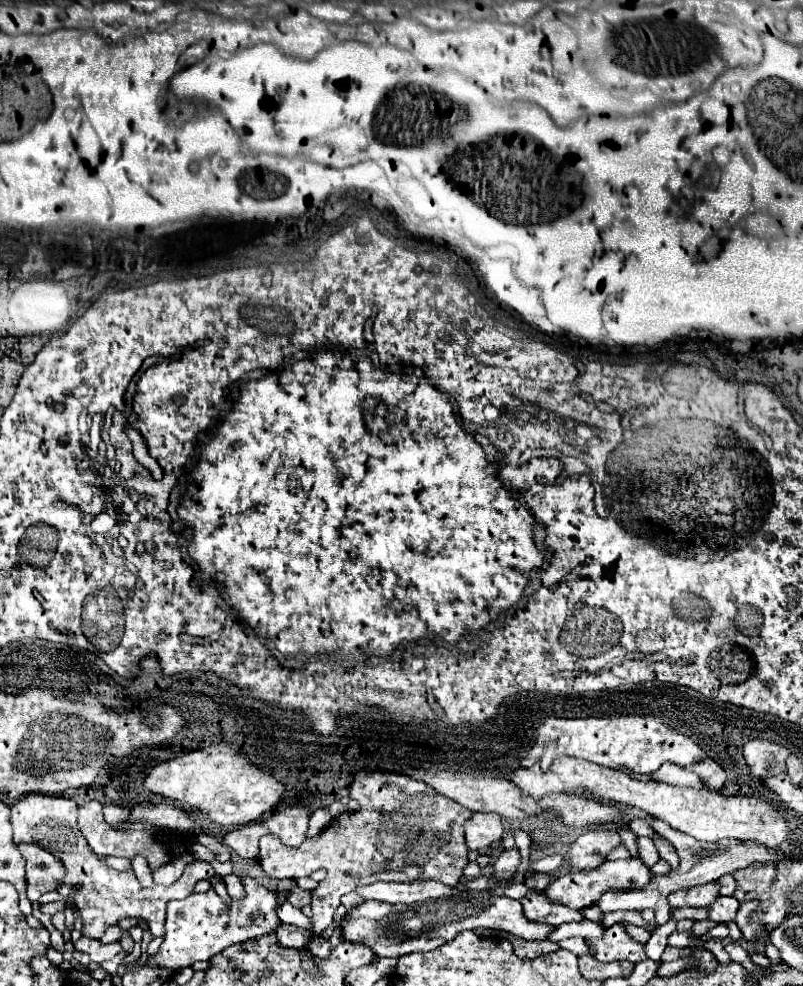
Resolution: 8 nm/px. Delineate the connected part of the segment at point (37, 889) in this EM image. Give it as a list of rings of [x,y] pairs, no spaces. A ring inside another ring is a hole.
[[[20,843],[18,851],[26,861],[30,901],[40,899],[40,895],[44,895],[46,891],[54,891],[58,883],[64,879],[64,865],[52,853],[44,851],[42,847],[26,843]]]

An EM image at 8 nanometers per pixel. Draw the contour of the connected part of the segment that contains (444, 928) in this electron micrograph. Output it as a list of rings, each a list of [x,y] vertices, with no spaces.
[[[484,891],[464,893],[464,897],[432,899],[426,903],[420,901],[416,905],[364,901],[344,921],[342,937],[368,945],[376,957],[402,957],[416,951],[436,949],[440,943],[454,939],[460,931],[476,927],[508,931],[516,937],[522,937],[524,941],[540,941],[552,931],[550,925],[536,925],[532,921],[526,921],[520,901],[508,897],[492,897],[488,891]]]

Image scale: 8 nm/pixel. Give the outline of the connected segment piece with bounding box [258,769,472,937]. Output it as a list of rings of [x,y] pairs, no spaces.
[[[356,769],[350,797],[360,803],[360,809],[334,817],[316,837],[304,839],[300,847],[288,847],[272,833],[260,837],[258,861],[268,877],[298,879],[322,867],[328,871],[322,885],[312,893],[312,937],[332,925],[340,897],[356,887],[374,881],[412,879],[438,879],[456,885],[468,863],[464,823],[472,817],[472,811],[436,795],[428,785],[400,773]]]

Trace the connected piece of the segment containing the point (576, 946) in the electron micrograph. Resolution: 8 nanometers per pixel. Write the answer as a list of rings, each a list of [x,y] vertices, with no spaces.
[[[580,937],[562,939],[558,945],[560,945],[562,949],[568,949],[568,951],[572,951],[574,955],[592,955],[592,951],[588,949],[588,945],[586,945],[586,943],[584,943],[584,939],[580,939]]]

